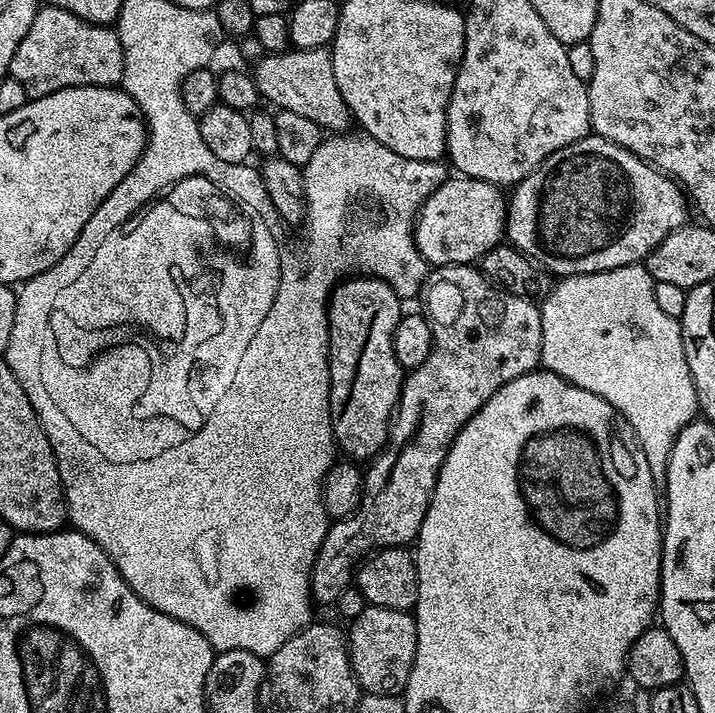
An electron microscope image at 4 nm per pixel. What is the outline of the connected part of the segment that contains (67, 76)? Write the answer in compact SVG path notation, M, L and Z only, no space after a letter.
M41 6L36 9L34 22L30 22L30 30L18 42L14 58L10 58L8 75L18 78L32 98L87 84L115 88L124 78L124 47L115 27L87 24L61 8Z

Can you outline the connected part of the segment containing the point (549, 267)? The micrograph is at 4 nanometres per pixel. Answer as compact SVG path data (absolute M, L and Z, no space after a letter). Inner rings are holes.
M595 134L583 136L578 142L550 154L511 192L507 201L507 243L556 278L605 272L647 261L654 246L666 234L690 220L690 204L681 185L630 150Z

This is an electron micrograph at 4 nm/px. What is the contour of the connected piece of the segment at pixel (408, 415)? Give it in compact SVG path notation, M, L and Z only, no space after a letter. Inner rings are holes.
M472 264L433 267L424 277L423 300L423 311L432 326L432 349L426 362L411 369L404 377L388 430L388 442L363 469L364 489L360 504L351 516L332 520L328 525L328 533L314 558L310 574L312 599L317 605L335 605L342 590L353 583L354 569L369 554L382 548L402 548L415 541L426 518L442 462L462 426L498 389L506 386L506 382L514 382L514 378L522 374L537 371L540 364L542 318L539 307L527 296L516 296L497 288L479 267Z

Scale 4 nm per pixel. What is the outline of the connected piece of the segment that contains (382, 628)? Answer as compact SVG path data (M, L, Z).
M366 606L362 614L351 621L346 632L348 657L352 673L361 689L368 694L391 696L403 693L410 678L416 653L416 618L411 611L399 612L393 608Z

